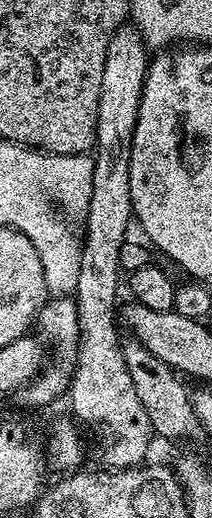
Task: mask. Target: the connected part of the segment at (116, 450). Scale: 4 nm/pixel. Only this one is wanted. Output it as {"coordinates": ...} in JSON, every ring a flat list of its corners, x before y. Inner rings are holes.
{"coordinates":[[118,27,105,53,105,73,101,73,101,97,97,105,93,148,95,168,91,178,91,200,85,216,87,235,85,231,73,292,79,314,79,356,75,358,75,374,71,376,69,388,70,414,84,428,87,426,95,430,99,438,99,455,103,458,102,466,107,469,142,464,148,458,147,450,153,440,149,413,145,413,145,405,141,405,141,400,137,398,133,377,129,377,129,369,125,365,120,328,117,326,117,303,115,307,119,283,121,287,121,245,128,238,127,226,133,223,129,161,148,62,149,49,138,27]]}

